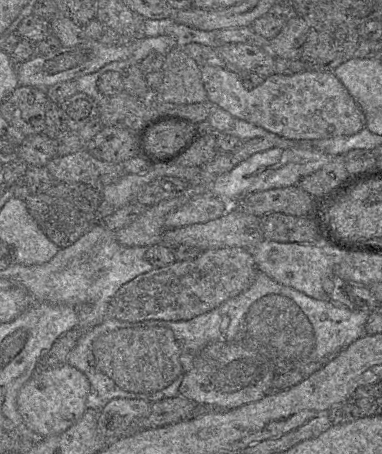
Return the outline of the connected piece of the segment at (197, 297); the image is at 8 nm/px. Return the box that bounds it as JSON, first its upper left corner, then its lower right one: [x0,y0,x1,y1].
[109,248,258,322]

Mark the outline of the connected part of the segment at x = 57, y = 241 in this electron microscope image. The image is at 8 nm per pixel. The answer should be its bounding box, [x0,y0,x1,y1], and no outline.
[26,182,102,248]

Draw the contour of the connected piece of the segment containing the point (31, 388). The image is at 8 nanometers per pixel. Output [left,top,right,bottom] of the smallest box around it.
[17,363,94,437]

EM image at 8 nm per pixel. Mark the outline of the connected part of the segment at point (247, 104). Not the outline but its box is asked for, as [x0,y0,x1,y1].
[201,66,366,140]

